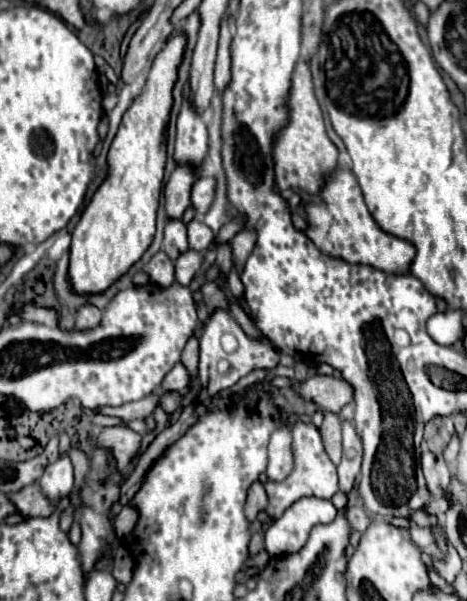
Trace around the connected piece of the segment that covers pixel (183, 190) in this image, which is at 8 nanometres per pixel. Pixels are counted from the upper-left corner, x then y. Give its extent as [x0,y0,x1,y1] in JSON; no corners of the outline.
[164,167,198,219]

